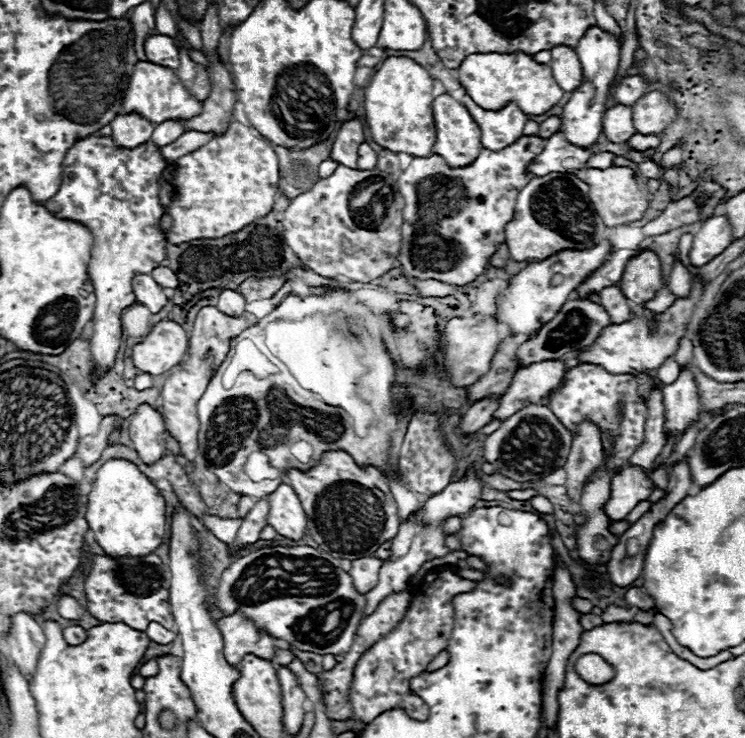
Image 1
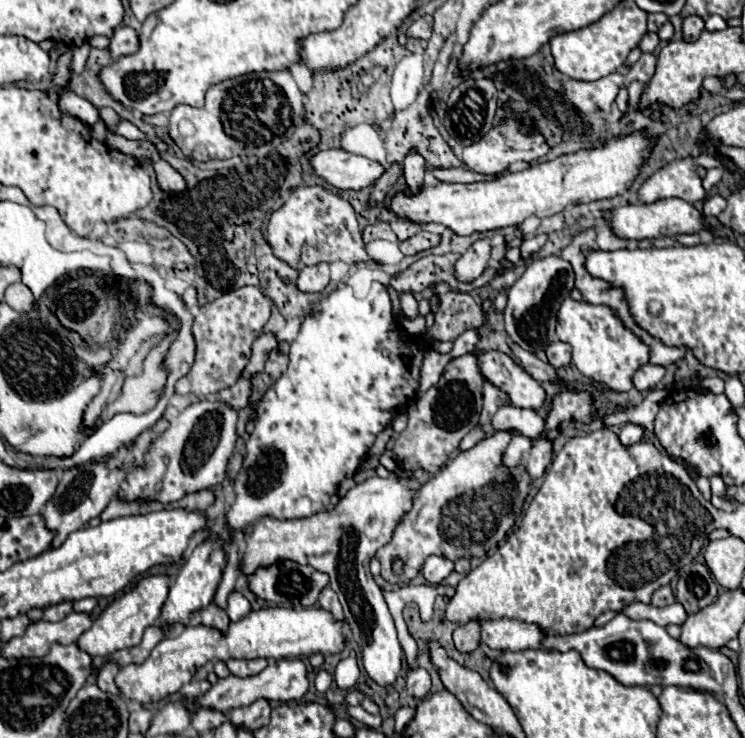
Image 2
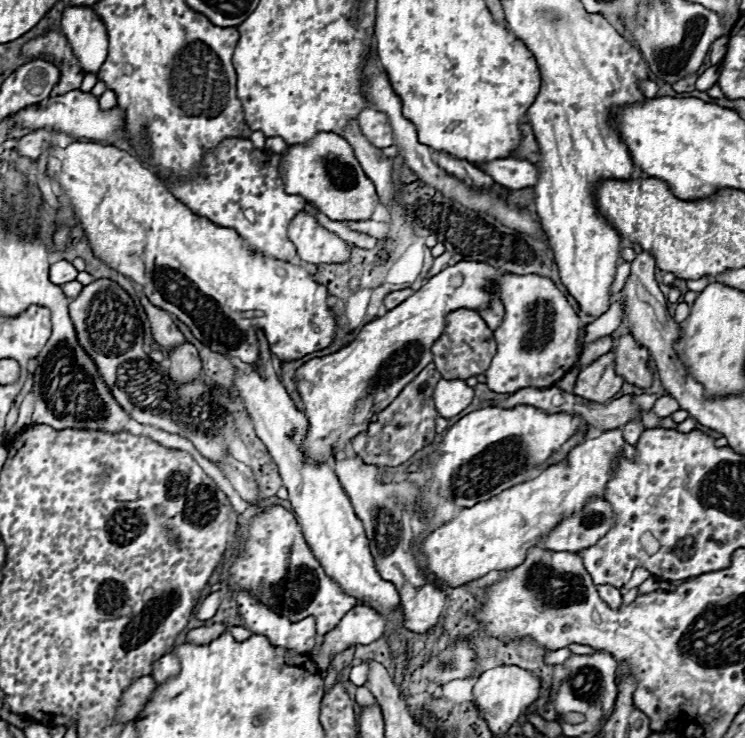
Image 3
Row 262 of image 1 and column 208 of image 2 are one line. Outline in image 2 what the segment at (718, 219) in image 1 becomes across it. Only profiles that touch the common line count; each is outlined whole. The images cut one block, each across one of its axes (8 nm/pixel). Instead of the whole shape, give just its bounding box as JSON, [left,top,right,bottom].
[192,658,308,712]

